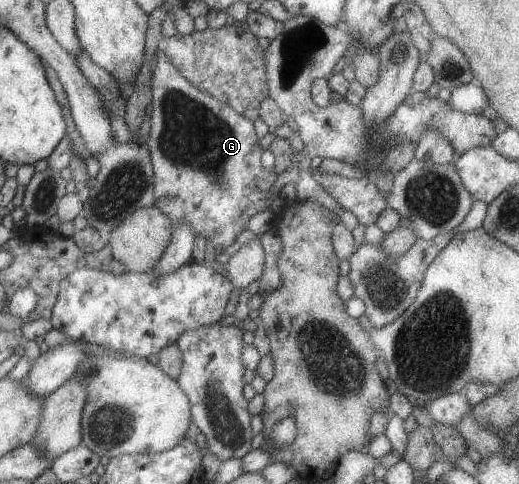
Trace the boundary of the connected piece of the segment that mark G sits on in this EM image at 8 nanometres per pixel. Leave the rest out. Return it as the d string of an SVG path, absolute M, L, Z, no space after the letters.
M162 50L156 51L154 60L155 63L150 72L150 89L152 92L152 100L150 102L152 110L150 115L150 132L144 142L150 154L152 174L154 176L152 191L156 199L153 201L152 207L166 214L172 222L173 227L178 223L189 223L190 229L194 232L195 236L203 236L207 246L213 248L217 259L222 259L222 252L225 250L225 247L229 246L229 244L235 240L237 234L243 229L246 229L247 221L254 214L266 210L273 211L277 214L277 210L284 207L286 202L279 193L276 198L269 196L269 190L271 190L271 184L276 180L276 174L273 171L269 172L265 170L263 165L259 163L259 158L262 155L262 147L259 145L259 137L256 135L254 124L249 119L241 116L238 112L235 112L231 107L209 96L205 91L196 89L188 80L185 80L185 77L168 61L166 54Z

